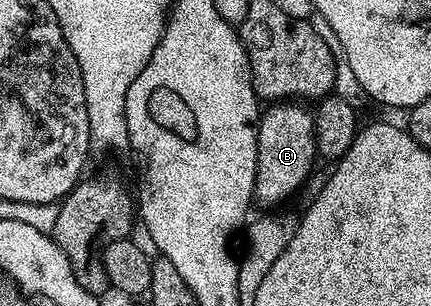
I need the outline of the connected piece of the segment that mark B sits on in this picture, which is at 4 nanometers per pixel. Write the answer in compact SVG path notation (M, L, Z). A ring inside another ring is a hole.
M277 102L260 113L257 121L257 169L255 170L254 201L259 205L273 210L276 204L289 200L304 184L305 179L313 172L313 160L318 159L317 139L313 129L313 112L305 109L301 102Z

